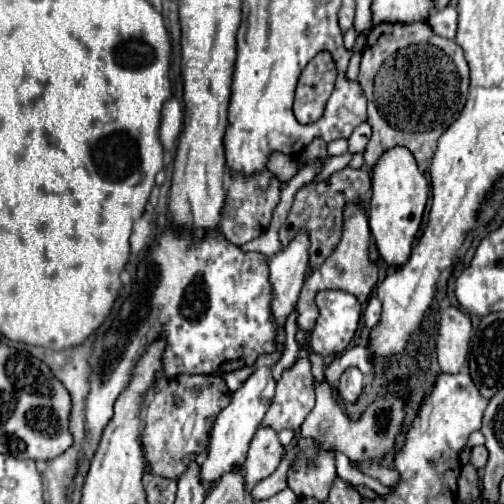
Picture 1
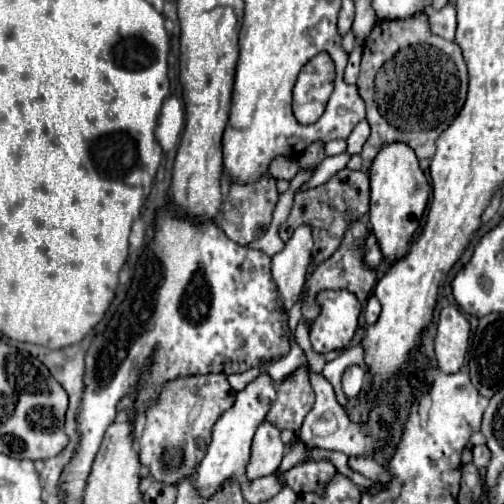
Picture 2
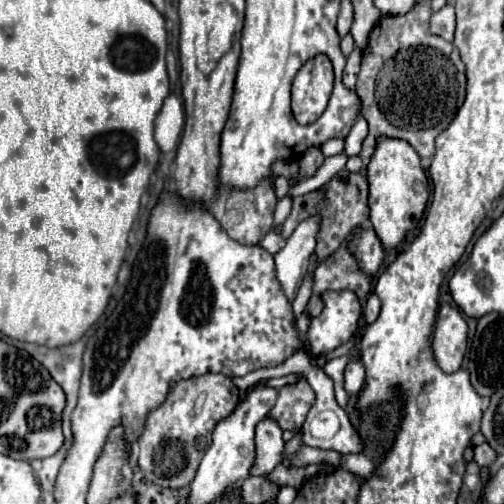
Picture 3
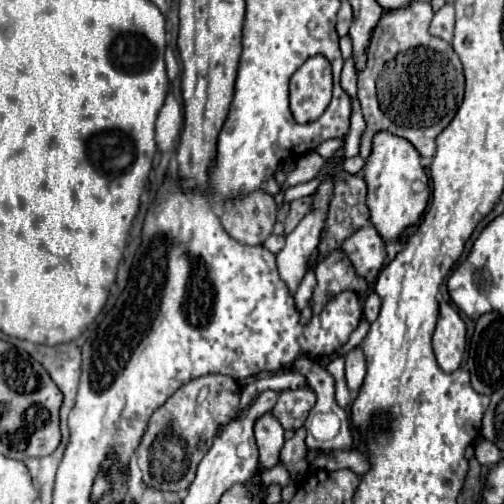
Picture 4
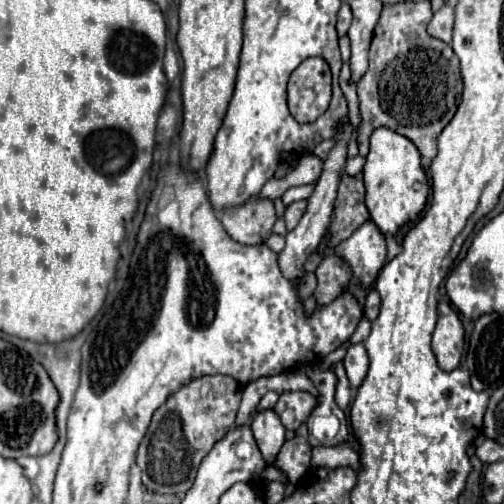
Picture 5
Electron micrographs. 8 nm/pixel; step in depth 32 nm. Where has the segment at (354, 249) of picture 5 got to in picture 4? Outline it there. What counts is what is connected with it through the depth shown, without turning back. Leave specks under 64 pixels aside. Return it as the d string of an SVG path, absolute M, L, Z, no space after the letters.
M366 224L364 228L356 230L348 240L344 240L340 250L350 258L356 274L362 276L368 286L372 286L386 258L384 240L376 228L372 224Z

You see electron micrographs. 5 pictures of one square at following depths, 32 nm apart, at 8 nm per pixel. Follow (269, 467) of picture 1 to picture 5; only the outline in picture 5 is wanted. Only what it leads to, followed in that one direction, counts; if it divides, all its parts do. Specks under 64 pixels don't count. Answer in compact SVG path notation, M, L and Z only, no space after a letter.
M268 408L268 410L254 412L250 426L252 426L256 444L258 444L260 452L262 452L262 456L264 456L264 460L268 464L272 464L274 458L276 458L276 454L280 452L284 440L286 440L284 438L286 436L284 424L276 416L276 412L272 408Z

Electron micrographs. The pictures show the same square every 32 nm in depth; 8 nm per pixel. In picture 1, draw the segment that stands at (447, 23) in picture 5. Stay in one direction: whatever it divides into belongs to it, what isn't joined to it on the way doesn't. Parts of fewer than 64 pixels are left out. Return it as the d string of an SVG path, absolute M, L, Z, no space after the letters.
M446 6L444 10L432 12L432 14L428 16L428 24L430 24L430 28L432 28L438 36L452 40L452 38L456 36L456 18L458 18L456 8L454 8L454 6Z

